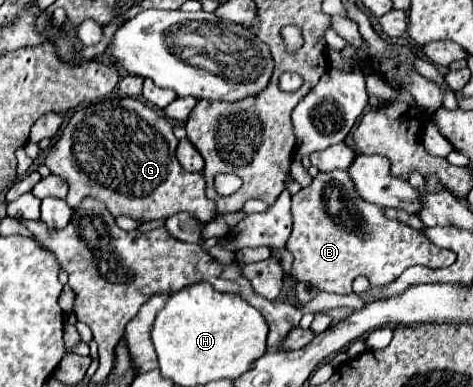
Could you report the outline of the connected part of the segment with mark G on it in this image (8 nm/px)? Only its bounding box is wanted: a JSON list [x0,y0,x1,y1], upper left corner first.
[47,98,217,224]

